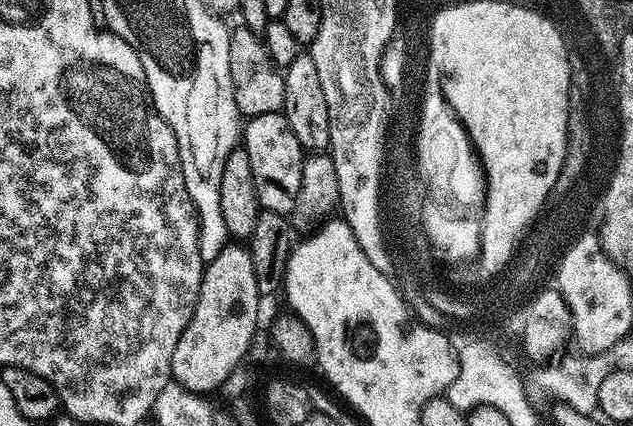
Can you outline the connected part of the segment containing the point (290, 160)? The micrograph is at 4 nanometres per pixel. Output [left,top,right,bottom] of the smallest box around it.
[240,111,304,216]

